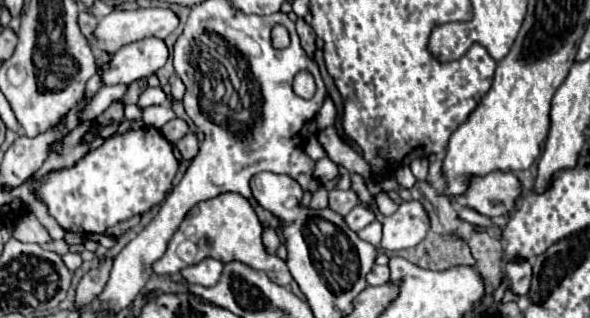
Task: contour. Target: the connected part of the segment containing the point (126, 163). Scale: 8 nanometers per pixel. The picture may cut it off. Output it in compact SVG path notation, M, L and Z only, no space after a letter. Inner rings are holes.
M144 126L140 130L132 130L132 132L126 132L126 134L112 136L100 148L88 152L84 158L80 158L68 170L52 172L42 182L34 182L32 178L28 182L36 188L38 198L42 198L48 204L50 214L58 220L58 224L66 232L104 234L104 230L108 226L114 226L114 224L128 220L136 214L144 214L156 202L164 200L166 192L172 188L172 180L174 180L176 172L178 172L178 160L174 156L174 148L170 146L170 142L156 128Z

